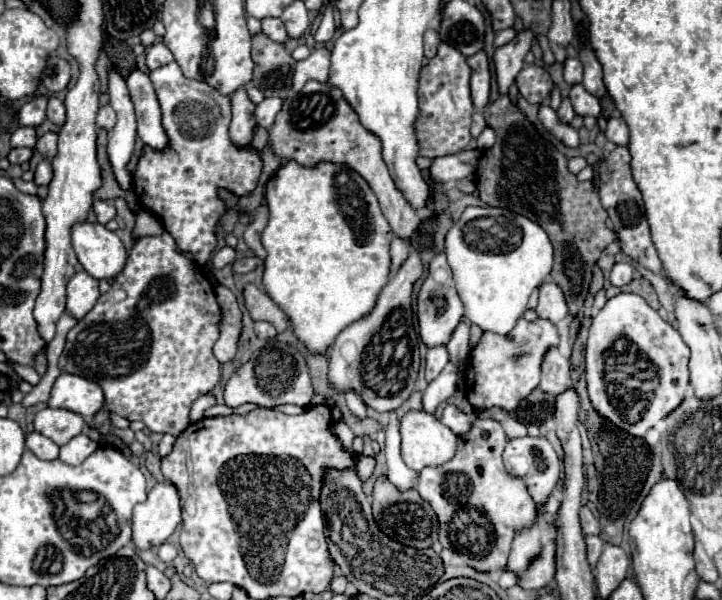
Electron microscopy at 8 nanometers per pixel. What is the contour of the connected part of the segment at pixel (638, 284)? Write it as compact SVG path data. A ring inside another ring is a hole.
M634 279L634 281L630 281L630 283L624 285L624 287L608 287L606 297L610 299L610 297L614 297L614 295L618 295L618 293L636 293L636 295L642 295L642 297L646 299L646 303L650 303L650 307L654 307L654 309L660 307L658 297L656 297L656 291L654 291L654 287L650 285L650 281L646 281L646 279Z

